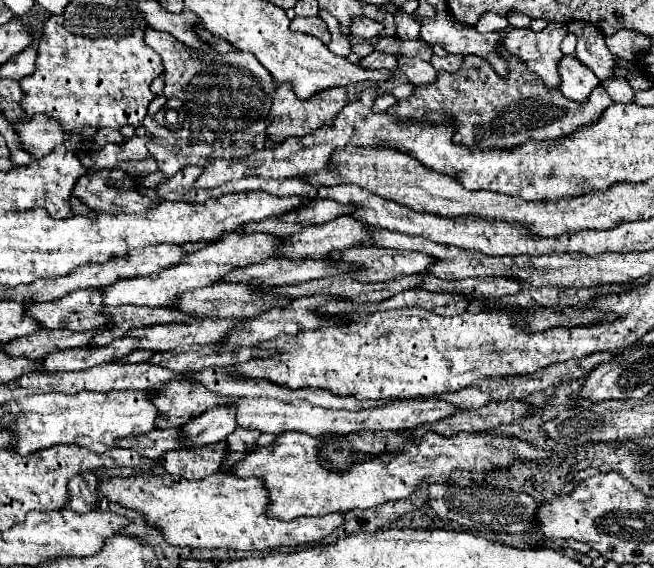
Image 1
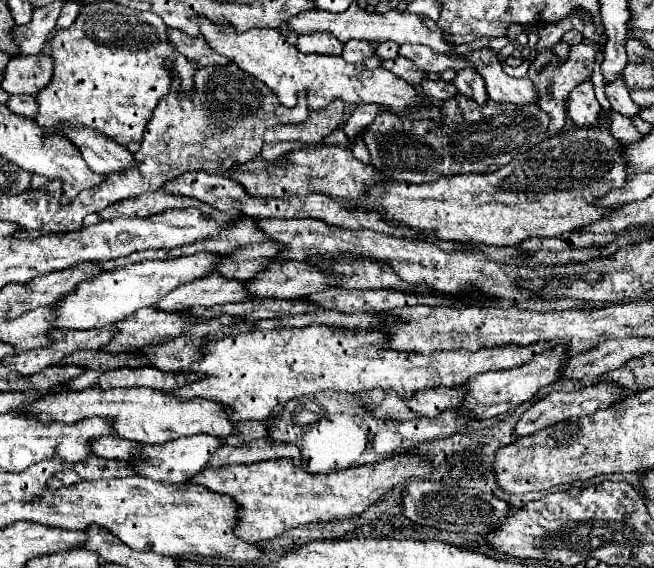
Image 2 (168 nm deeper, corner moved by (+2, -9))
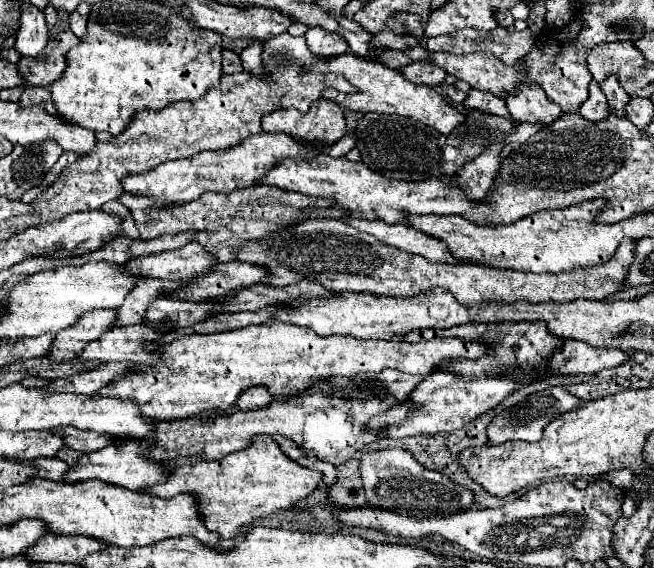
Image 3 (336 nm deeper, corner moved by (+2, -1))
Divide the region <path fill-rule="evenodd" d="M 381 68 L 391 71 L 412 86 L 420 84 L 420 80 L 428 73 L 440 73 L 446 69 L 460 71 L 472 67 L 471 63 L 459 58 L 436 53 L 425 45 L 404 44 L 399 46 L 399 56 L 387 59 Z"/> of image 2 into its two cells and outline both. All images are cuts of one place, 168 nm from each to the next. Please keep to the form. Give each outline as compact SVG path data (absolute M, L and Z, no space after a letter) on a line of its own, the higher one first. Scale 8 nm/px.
M404 44L399 46L399 56L411 59L419 69L428 73L440 73L446 69L460 71L466 67L472 67L471 63L459 58L436 53L425 45Z
M398 56L393 59L387 59L381 65L381 68L391 71L412 86L419 85L420 80L426 77L425 72L419 69L411 59L406 59L406 57Z

